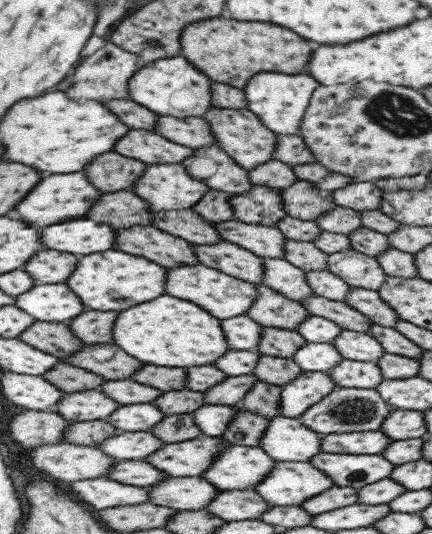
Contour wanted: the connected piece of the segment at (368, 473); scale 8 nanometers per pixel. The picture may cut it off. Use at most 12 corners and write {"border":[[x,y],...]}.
{"border":[[319,452],[308,462],[335,486],[389,478],[381,454]]}

